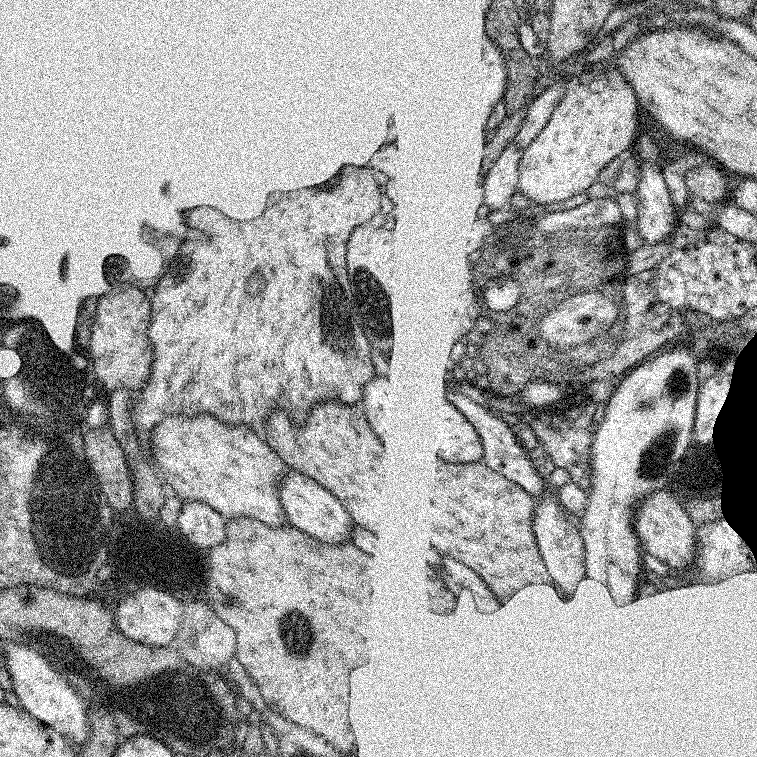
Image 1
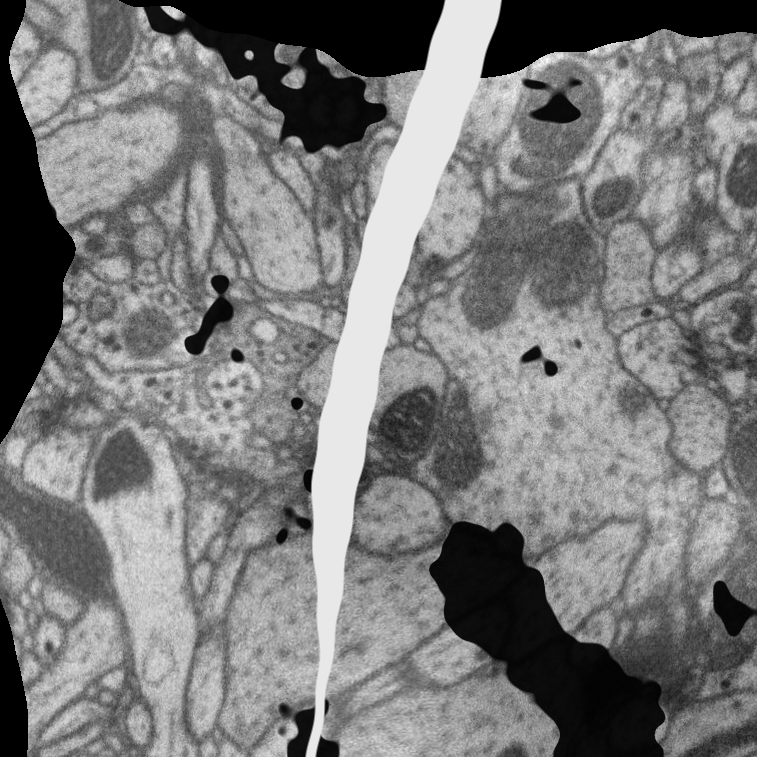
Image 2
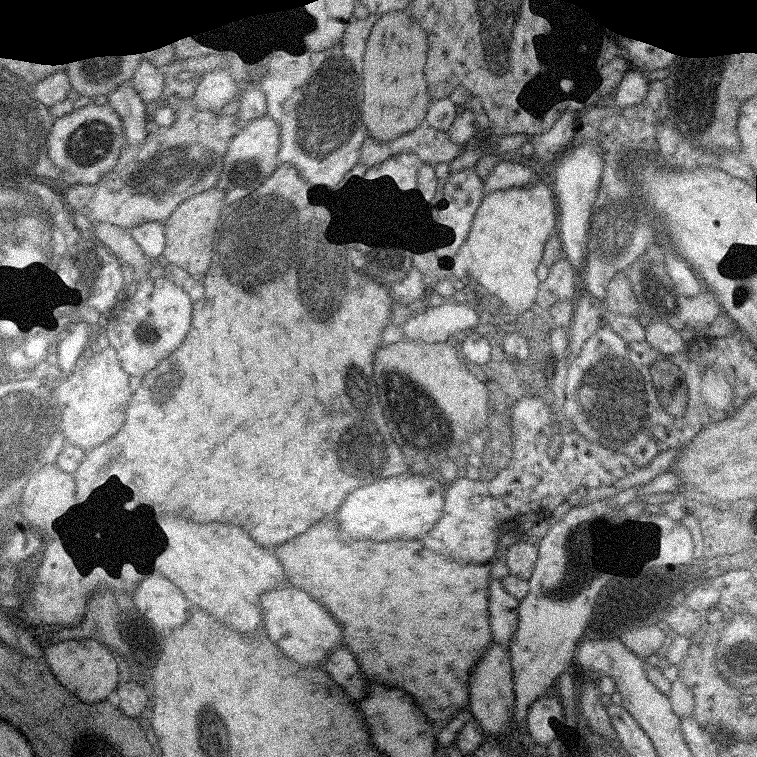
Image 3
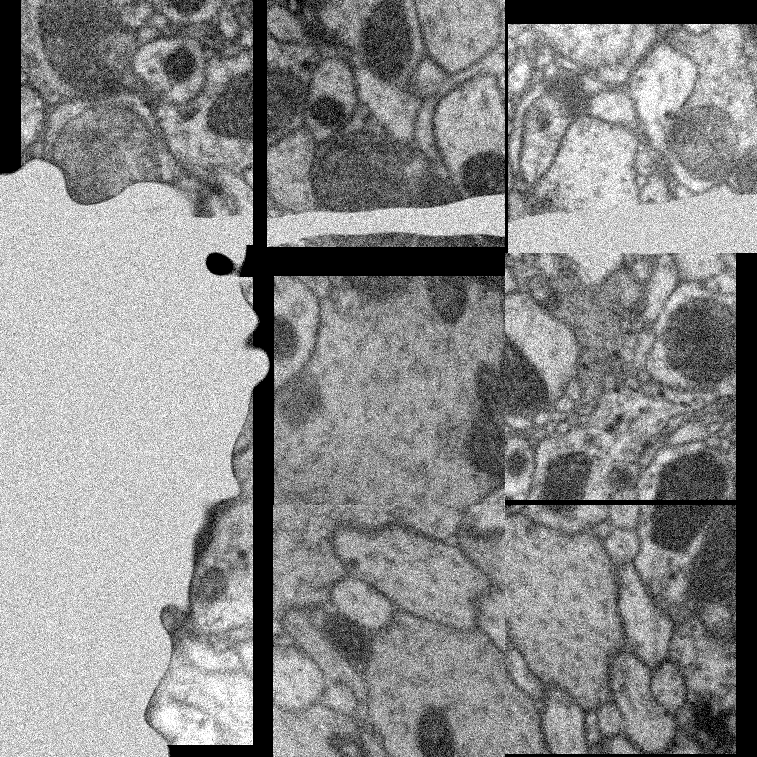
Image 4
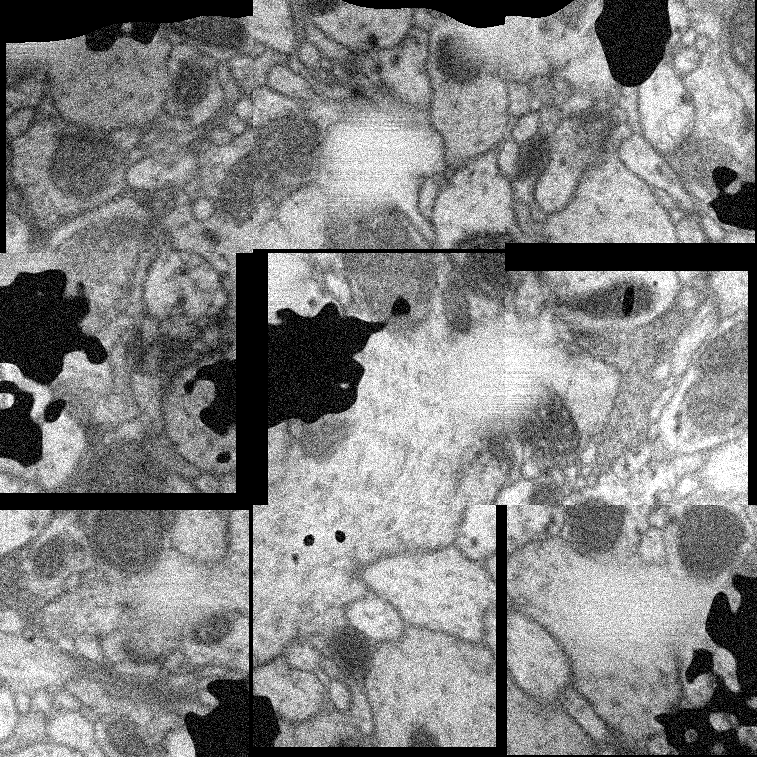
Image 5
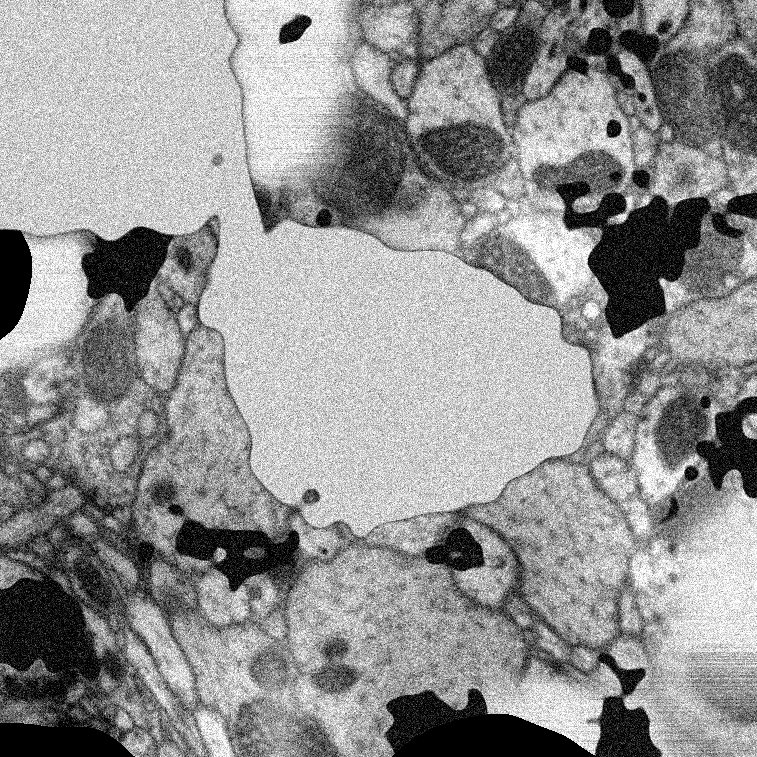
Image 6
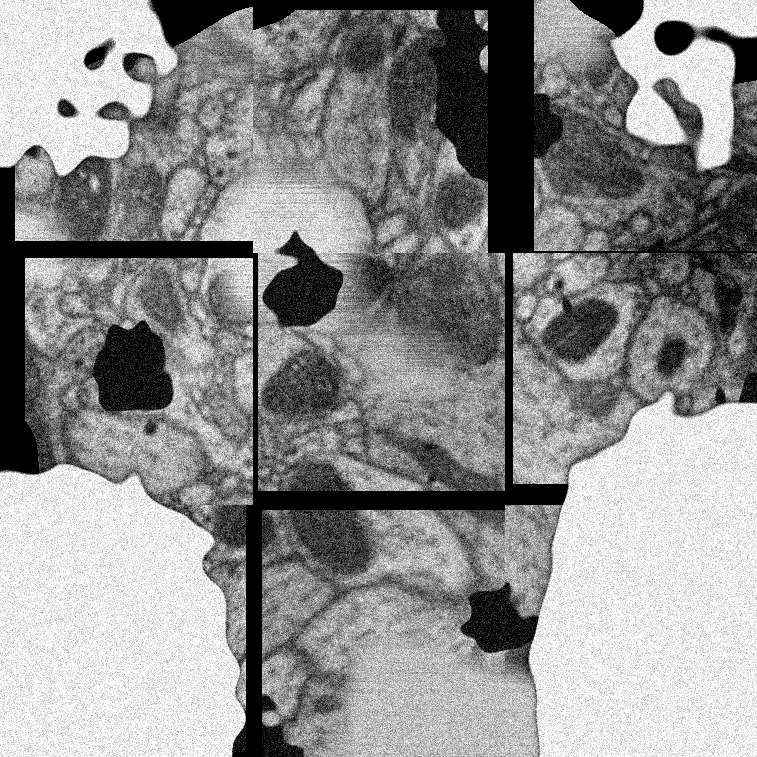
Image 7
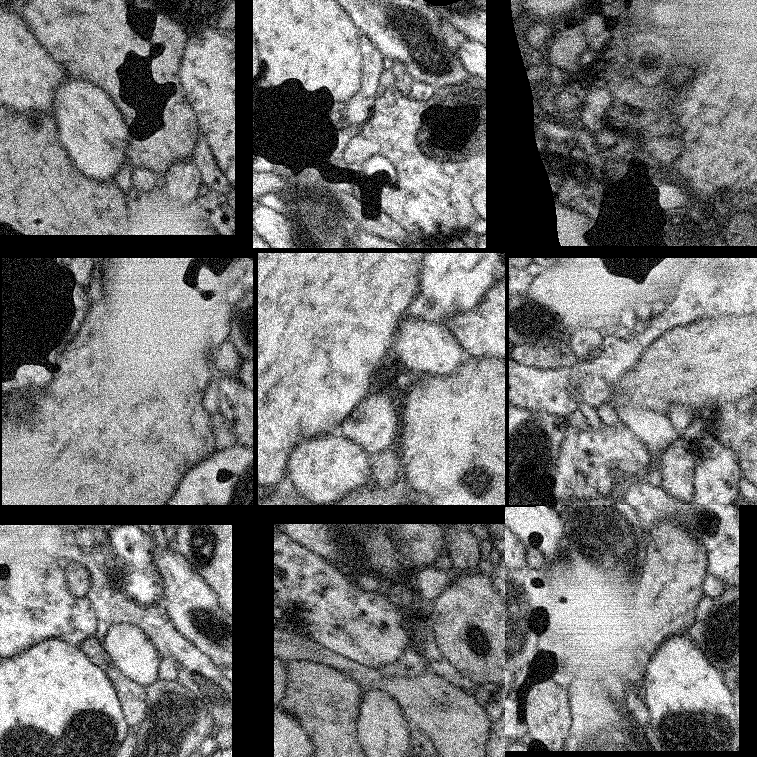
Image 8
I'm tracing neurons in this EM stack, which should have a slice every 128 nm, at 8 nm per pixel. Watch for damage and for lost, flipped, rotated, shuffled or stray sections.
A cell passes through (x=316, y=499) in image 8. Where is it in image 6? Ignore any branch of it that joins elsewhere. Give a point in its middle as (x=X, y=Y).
(x=222, y=600)

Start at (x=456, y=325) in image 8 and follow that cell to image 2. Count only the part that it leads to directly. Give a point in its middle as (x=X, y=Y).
(x=557, y=593)

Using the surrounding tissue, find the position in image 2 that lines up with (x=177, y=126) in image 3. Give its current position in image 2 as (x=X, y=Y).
(x=686, y=149)

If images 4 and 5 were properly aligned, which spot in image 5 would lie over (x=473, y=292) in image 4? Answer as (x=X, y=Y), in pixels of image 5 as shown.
(x=483, y=297)

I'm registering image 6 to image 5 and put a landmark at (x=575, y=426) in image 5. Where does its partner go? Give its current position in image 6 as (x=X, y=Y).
(x=552, y=290)

